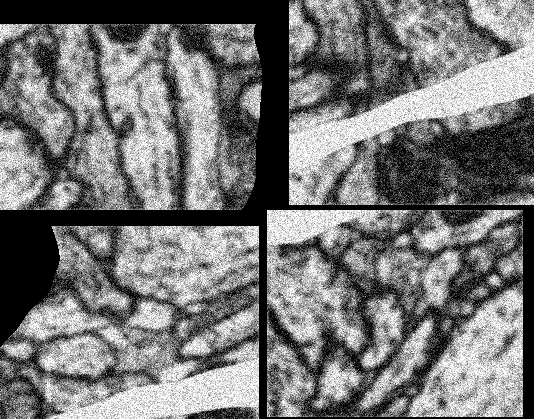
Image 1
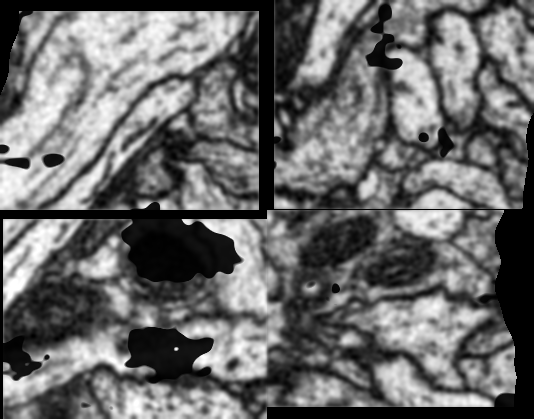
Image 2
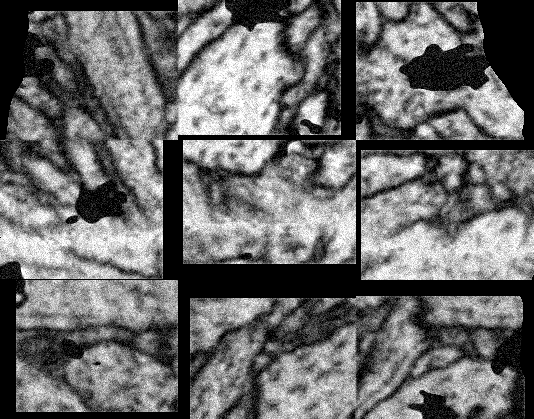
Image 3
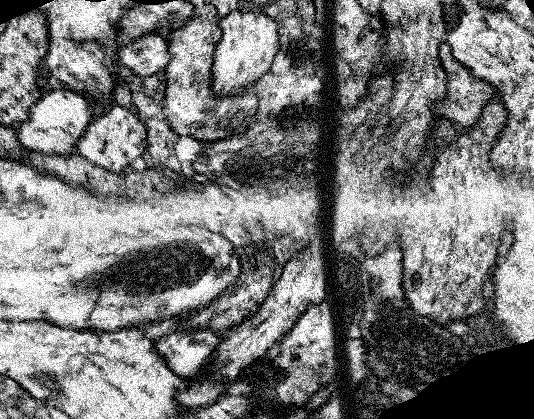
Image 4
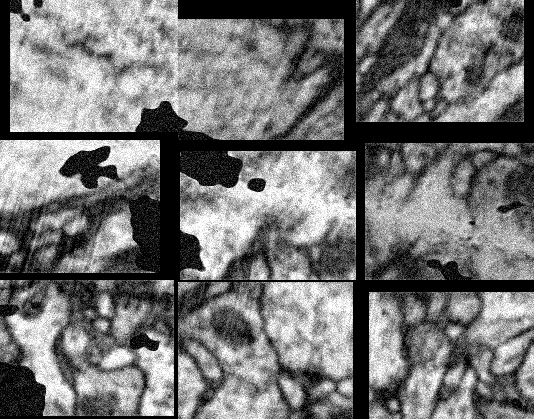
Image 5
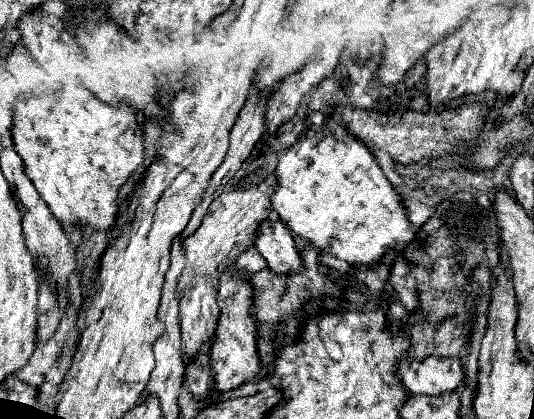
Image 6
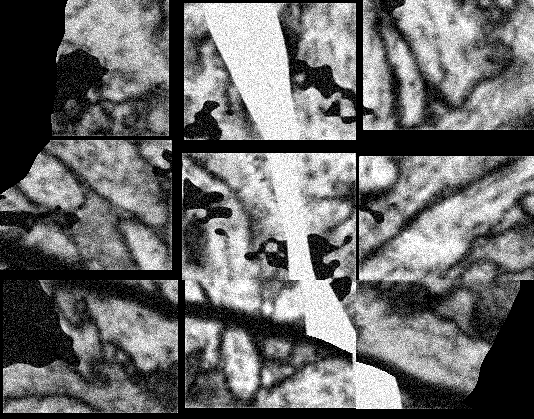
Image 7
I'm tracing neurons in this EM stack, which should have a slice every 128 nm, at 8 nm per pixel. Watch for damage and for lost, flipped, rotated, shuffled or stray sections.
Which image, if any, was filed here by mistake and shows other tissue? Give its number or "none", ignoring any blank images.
5

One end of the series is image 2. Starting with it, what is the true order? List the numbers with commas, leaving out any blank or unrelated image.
2, 4, 1, 7, 3, 6

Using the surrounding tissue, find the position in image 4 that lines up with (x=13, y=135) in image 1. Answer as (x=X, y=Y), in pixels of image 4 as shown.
(x=237, y=255)

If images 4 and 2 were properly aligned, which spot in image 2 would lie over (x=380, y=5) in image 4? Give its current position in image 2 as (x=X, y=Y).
(x=364, y=389)

